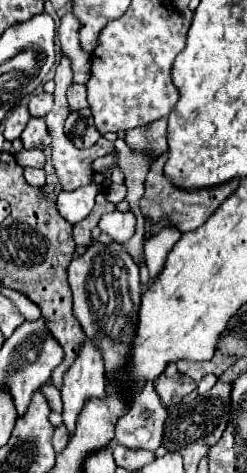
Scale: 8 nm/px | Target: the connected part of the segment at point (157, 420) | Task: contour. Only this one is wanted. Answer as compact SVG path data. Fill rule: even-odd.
M145 384L145 388L129 398L129 412L117 420L115 426L115 442L127 448L145 448L145 450L157 450L161 446L161 434L165 426L167 410L161 406L161 400L157 398L157 392L153 384Z

